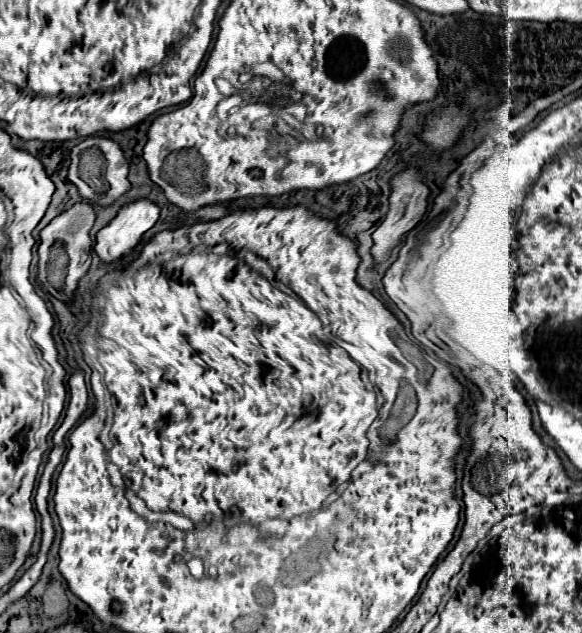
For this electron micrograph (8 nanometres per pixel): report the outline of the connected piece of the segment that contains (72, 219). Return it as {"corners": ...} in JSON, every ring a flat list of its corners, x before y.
{"corners":[[77,203,73,205,69,211,65,211,63,215,59,215,57,219,53,219,49,223,49,227,45,227,41,231,41,243,39,243,39,279,47,285,47,263,49,263,49,251,51,247,61,241,65,243,65,251,69,255,69,275,65,279,67,283,67,291,75,291,79,287,79,281,89,273,91,269,91,251,93,251,93,241,89,237,89,231,95,223,95,211,91,205,87,203]]}

